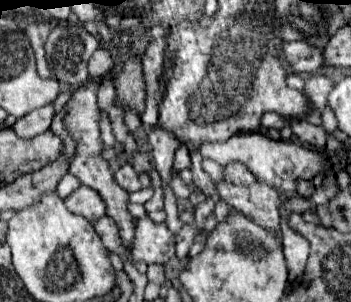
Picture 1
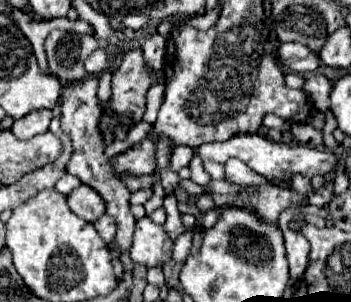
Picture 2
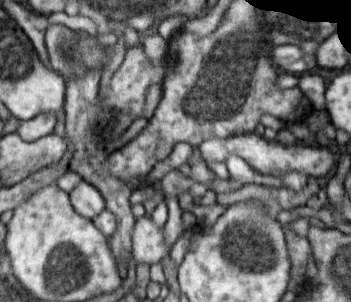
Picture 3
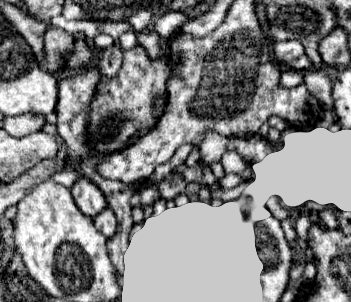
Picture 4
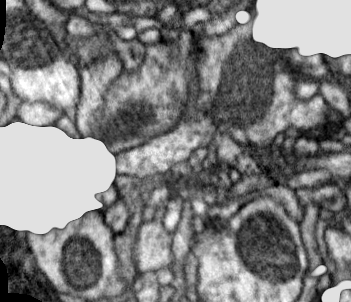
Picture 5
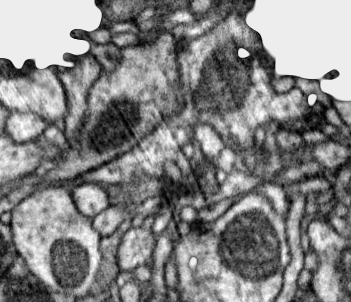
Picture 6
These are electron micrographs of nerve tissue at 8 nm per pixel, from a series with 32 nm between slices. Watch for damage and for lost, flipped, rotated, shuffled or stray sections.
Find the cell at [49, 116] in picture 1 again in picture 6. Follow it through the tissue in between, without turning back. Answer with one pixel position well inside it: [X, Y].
[22, 128]

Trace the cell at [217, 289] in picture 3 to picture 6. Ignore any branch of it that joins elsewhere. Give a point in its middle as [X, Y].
[232, 268]

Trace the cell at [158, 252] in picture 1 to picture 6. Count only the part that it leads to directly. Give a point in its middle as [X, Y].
[135, 246]

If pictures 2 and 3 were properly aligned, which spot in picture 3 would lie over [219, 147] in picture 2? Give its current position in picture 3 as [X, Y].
[219, 146]

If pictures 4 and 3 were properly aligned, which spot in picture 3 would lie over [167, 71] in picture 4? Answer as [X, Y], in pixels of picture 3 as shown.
[166, 69]

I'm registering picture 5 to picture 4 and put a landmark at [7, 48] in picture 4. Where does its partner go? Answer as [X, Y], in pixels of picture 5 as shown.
[29, 36]

